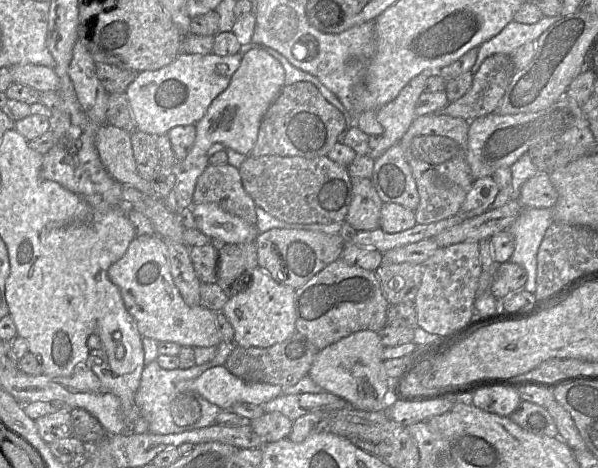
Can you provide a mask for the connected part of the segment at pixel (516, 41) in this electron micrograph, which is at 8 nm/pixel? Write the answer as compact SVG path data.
M543 16L540 21L530 25L512 20L498 35L478 47L477 59L469 73L474 75L484 60L495 54L502 53L512 56L519 47L538 39L538 37L551 25L556 23L558 19L559 16Z

